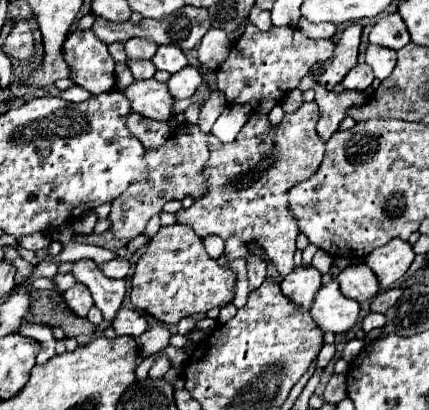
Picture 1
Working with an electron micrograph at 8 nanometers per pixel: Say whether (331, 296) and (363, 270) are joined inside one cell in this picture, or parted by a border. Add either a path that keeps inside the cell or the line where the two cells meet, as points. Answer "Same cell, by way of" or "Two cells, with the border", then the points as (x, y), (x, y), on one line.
Two cells, with the border (335, 279), (339, 282), (341, 293), (345, 295), (345, 297), (350, 297), (351, 299), (358, 301), (360, 304)

